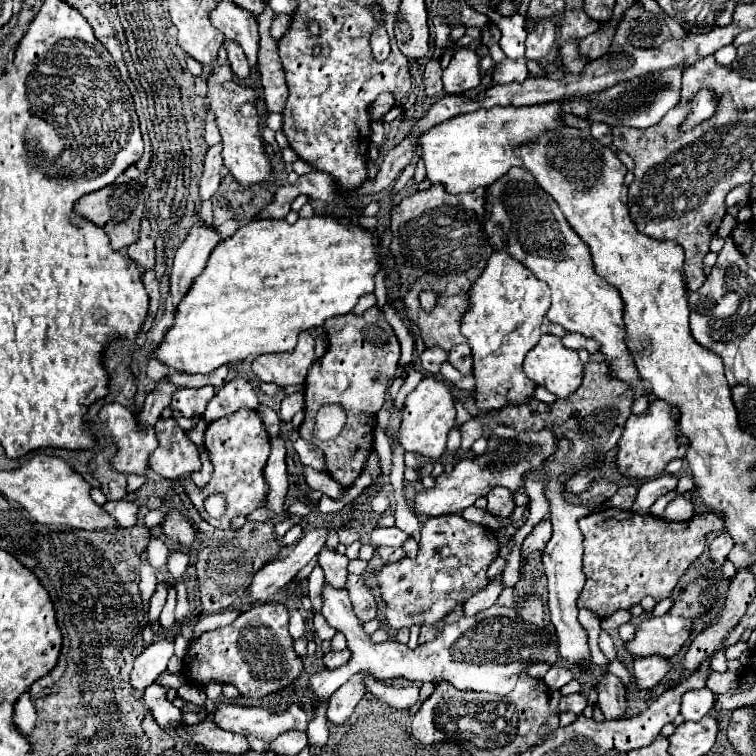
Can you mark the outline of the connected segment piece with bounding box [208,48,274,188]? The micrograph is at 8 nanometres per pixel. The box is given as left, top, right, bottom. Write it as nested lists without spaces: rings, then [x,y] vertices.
[[[220,48],[212,76],[208,78],[208,100],[224,142],[224,150],[222,150],[224,166],[246,188],[260,182],[272,182],[274,180],[272,164],[268,154],[264,152],[264,142],[260,136],[260,116],[256,110],[254,92],[250,88],[238,86],[238,80],[234,80],[234,74],[230,72],[228,65],[226,48]]]

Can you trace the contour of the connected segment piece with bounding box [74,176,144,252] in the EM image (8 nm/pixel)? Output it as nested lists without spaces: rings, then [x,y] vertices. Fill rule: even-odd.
[[[120,176],[114,184],[96,190],[92,194],[86,194],[78,200],[78,204],[74,206],[74,210],[78,212],[78,216],[82,216],[84,220],[104,228],[104,232],[110,238],[110,246],[114,252],[130,246],[139,238],[140,218],[142,218],[142,210],[144,210],[144,194],[142,194],[142,184]]]

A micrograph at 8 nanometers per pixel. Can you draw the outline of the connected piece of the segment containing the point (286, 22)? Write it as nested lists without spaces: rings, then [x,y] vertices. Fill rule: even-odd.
[[[278,14],[276,16],[276,20],[274,20],[274,24],[272,24],[272,36],[274,38],[282,38],[282,34],[286,32],[286,28],[290,26],[290,18],[288,16],[284,16],[284,14]]]

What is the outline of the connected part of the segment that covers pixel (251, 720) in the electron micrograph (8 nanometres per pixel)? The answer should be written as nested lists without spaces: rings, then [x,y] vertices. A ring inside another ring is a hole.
[[[222,704],[220,710],[208,714],[222,730],[242,734],[242,736],[258,736],[266,742],[272,742],[280,734],[288,730],[306,732],[308,718],[306,712],[292,704],[282,712],[274,712],[270,708],[248,708],[238,704]]]

